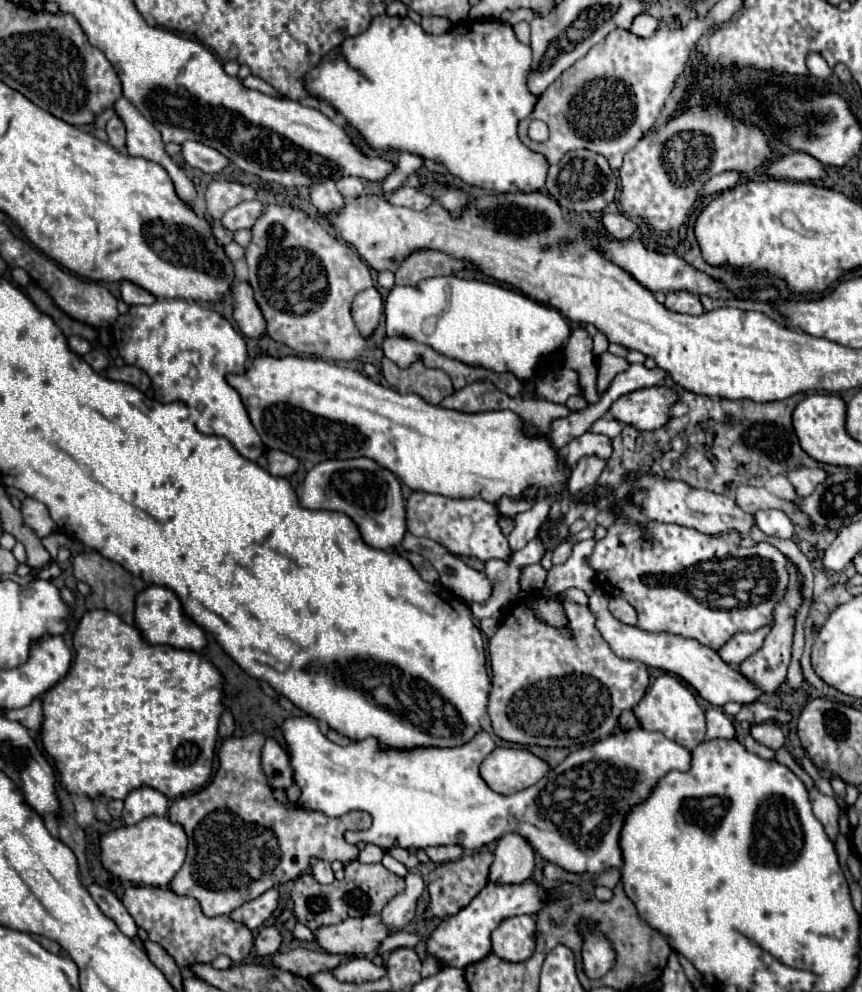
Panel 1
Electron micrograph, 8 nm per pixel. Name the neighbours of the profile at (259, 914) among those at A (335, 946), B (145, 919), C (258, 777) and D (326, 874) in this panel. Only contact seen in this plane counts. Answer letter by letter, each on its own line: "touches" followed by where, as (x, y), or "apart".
A: apart
B: touches (240, 923)
C: touches (252, 899)
D: apart

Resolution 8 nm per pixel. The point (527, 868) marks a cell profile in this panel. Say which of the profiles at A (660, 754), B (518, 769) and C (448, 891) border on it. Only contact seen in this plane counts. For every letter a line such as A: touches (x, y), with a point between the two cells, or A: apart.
A: touches (522, 837)
B: apart
C: touches (490, 866)

